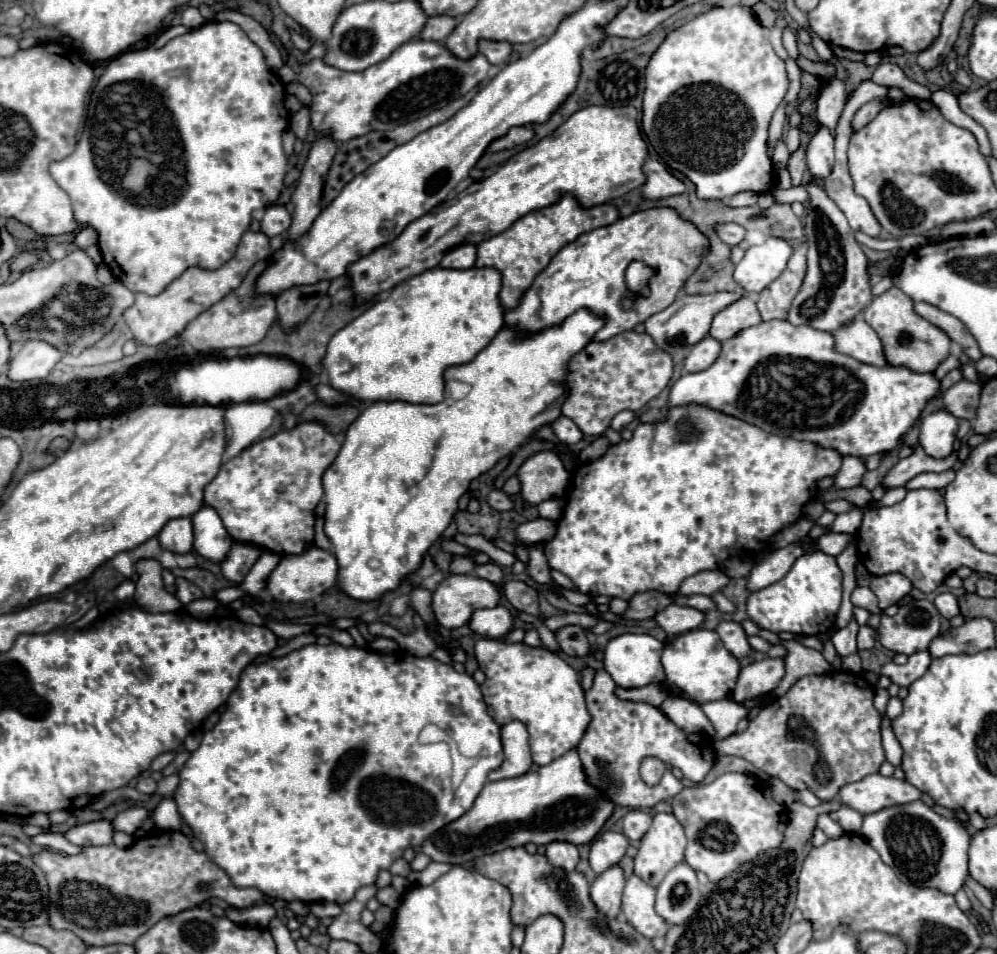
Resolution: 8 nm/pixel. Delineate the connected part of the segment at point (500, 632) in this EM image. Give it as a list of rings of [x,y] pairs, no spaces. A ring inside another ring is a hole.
[[[493,607],[493,609],[475,609],[469,619],[471,631],[489,637],[489,639],[501,639],[509,633],[513,627],[513,617],[505,607]]]

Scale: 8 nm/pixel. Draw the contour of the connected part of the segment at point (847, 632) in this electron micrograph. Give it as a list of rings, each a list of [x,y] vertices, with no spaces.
[[[851,619],[851,623],[845,629],[835,631],[835,635],[831,637],[831,641],[835,645],[835,651],[837,651],[837,655],[841,659],[847,657],[847,655],[851,655],[851,653],[857,653],[857,645],[855,645],[857,629],[859,629],[859,625],[855,623],[855,619]]]

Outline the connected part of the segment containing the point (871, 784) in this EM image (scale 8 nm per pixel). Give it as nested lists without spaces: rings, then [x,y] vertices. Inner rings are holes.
[[[879,773],[867,775],[867,779],[855,783],[847,783],[847,787],[841,787],[839,791],[839,801],[863,815],[917,799],[921,799],[919,789],[895,777],[881,777]]]

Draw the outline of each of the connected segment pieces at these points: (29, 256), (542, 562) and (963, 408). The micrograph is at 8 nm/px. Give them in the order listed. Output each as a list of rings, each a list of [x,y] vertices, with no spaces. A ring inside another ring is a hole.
[[[29,251],[19,253],[19,255],[11,261],[11,271],[25,271],[25,269],[33,267],[37,261],[39,261],[39,255],[35,255],[35,253],[29,253]]]
[[[529,545],[529,577],[541,585],[551,583],[551,569],[547,565],[547,557],[543,551],[543,545]]]
[[[961,379],[943,393],[943,409],[957,419],[975,419],[975,411],[979,407],[979,393],[981,385]]]

